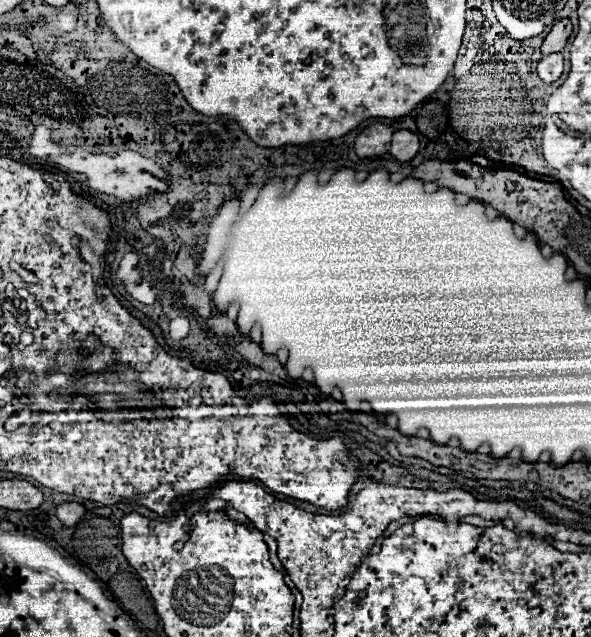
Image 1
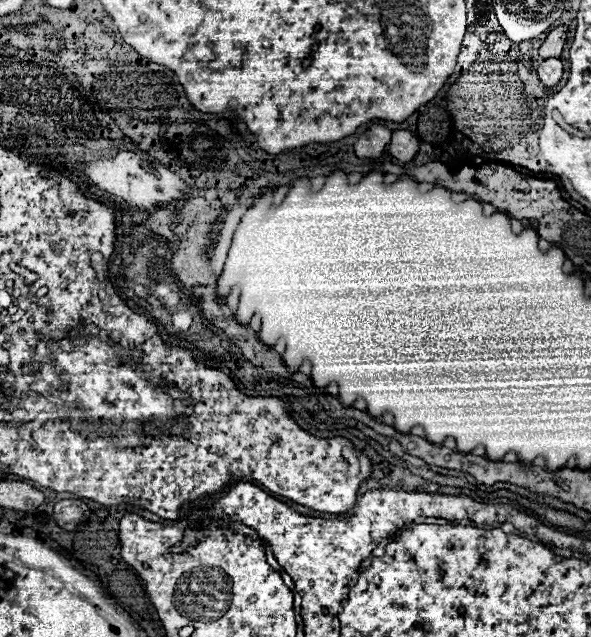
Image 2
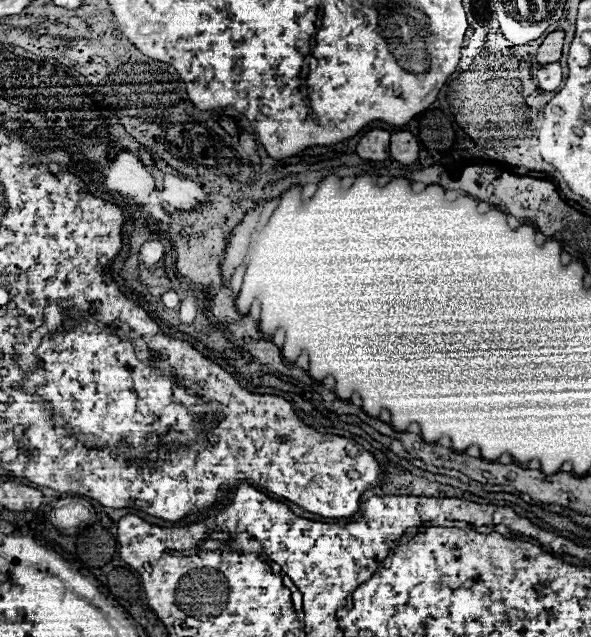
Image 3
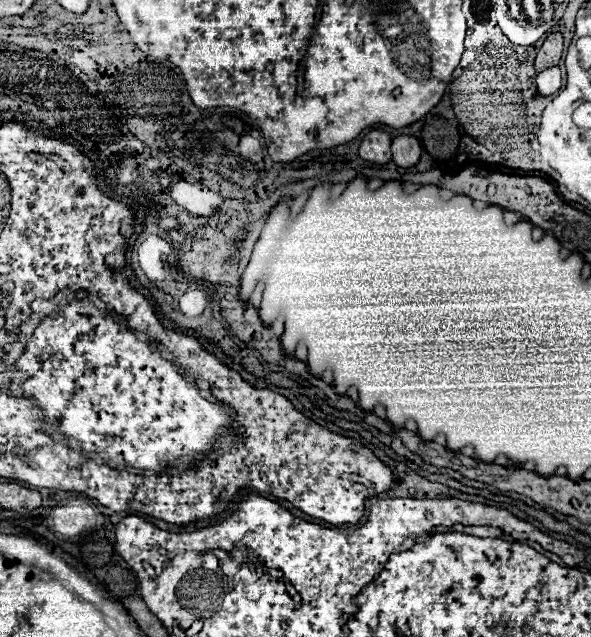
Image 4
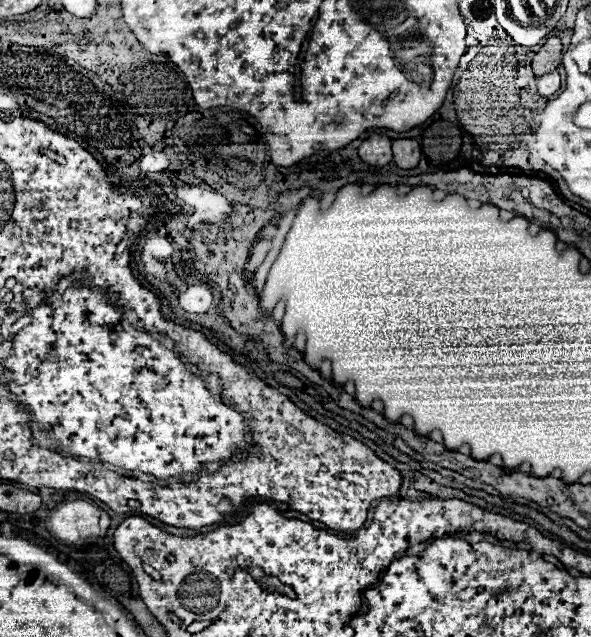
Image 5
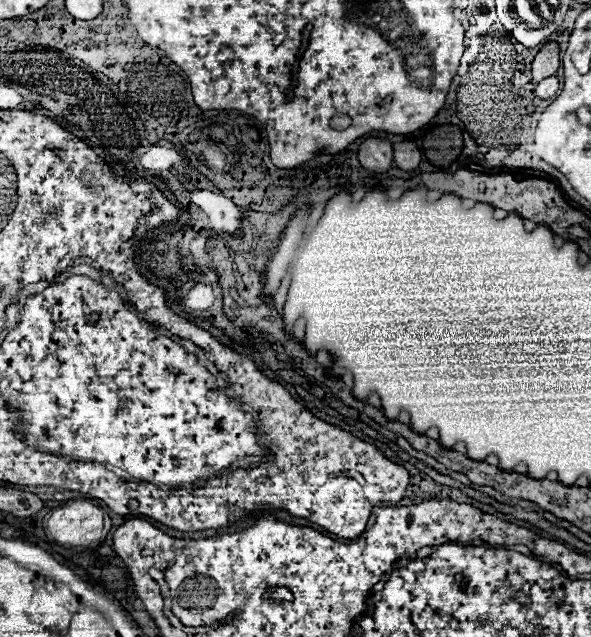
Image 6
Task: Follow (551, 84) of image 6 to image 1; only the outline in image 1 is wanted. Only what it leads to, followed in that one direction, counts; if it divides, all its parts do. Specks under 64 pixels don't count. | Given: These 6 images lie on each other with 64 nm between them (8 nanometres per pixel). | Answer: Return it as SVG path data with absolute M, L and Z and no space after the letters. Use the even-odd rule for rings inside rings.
M550 54L550 56L544 56L540 62L538 62L538 76L546 82L546 84L552 84L556 82L560 76L562 76L562 54Z

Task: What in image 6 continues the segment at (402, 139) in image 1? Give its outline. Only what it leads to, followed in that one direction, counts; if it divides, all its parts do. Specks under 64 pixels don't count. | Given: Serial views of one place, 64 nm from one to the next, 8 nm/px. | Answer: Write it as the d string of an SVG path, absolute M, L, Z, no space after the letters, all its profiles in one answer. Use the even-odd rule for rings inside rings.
M402 142L394 146L394 164L400 170L406 170L406 172L416 170L420 164L420 158L422 158L422 152L412 142Z

